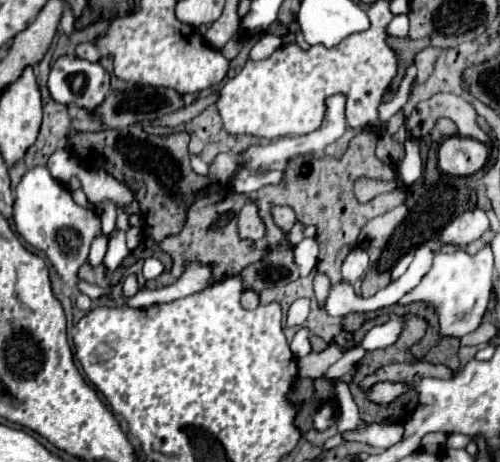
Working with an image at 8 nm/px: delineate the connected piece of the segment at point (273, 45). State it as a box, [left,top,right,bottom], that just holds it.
[251,35,281,59]

